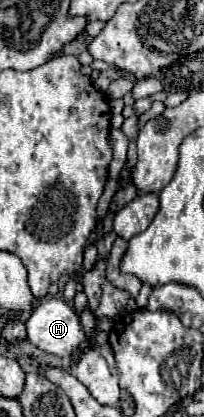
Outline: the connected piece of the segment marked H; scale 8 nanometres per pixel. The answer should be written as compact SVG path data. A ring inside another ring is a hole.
M61 298L41 302L25 322L27 340L47 354L69 358L85 342L75 310Z

